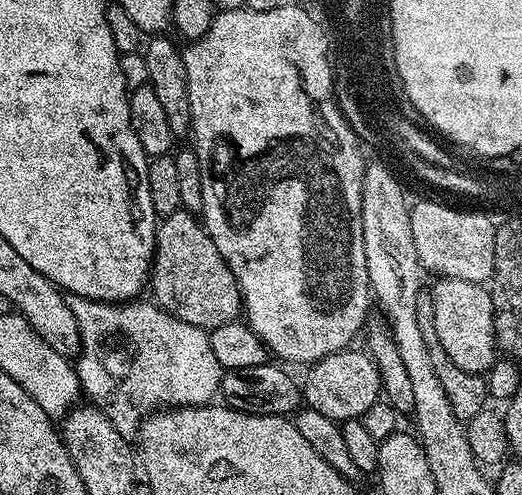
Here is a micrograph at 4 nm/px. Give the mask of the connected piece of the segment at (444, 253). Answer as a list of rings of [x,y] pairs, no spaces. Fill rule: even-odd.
[[[423,200],[420,204],[412,203],[411,225],[413,226],[413,246],[417,246],[417,258],[428,273],[436,272],[436,277],[461,278],[465,282],[486,285],[495,269],[495,231],[496,225],[491,225],[492,217],[485,215],[480,219],[473,216],[469,210],[450,208],[447,204],[434,204],[431,200]]]

